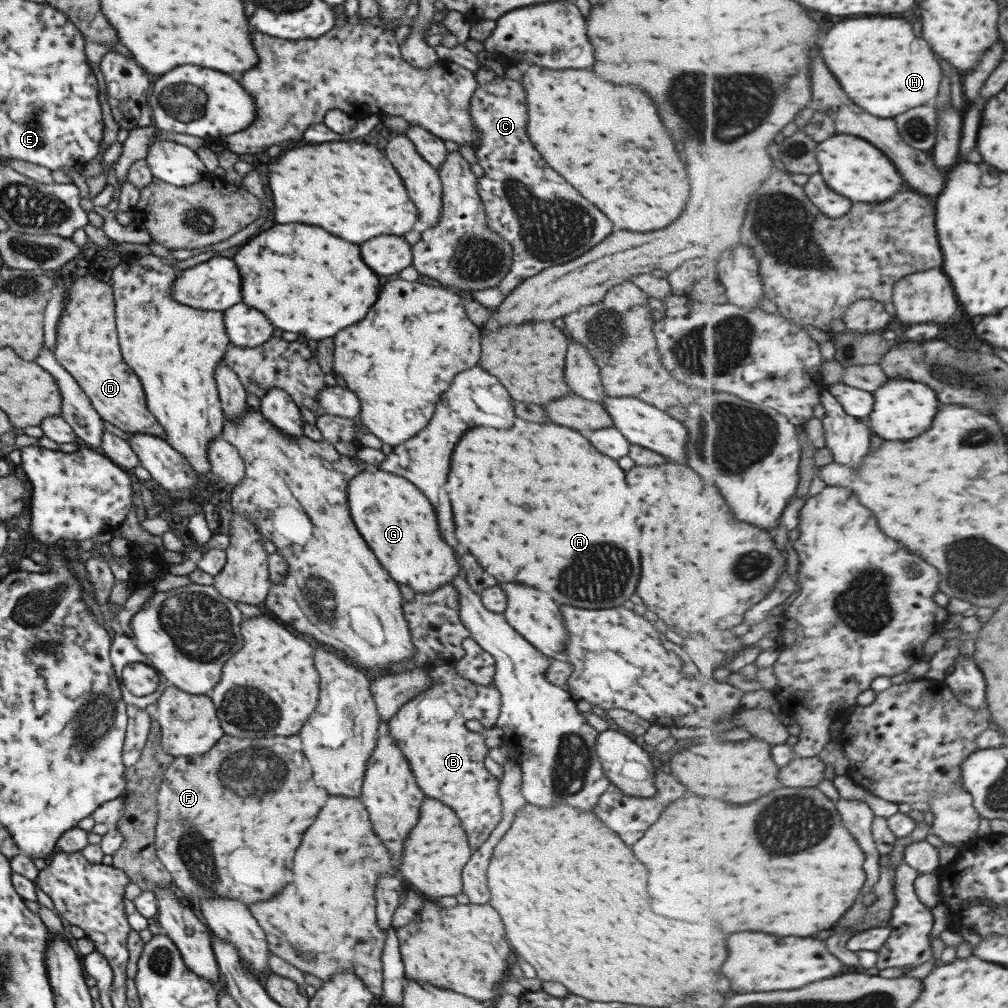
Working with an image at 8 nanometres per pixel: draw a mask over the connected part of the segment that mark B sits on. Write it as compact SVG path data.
M448 664L429 668L429 677L430 688L422 690L420 694L400 707L389 720L389 731L411 766L418 788L426 797L435 798L454 810L462 821L470 848L476 850L486 842L503 814L499 797L499 780L484 767L484 759L489 756L490 748L484 743L484 735L470 731L466 727L466 722L478 720L486 728L495 726L500 716L501 694L494 684L482 686L462 678L462 675Z

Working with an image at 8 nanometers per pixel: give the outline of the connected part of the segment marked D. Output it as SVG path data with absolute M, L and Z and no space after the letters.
M88 275L71 282L56 332L58 332L56 334L56 350L54 350L56 360L72 374L102 420L114 424L128 434L137 432L154 435L161 439L165 437L162 425L147 407L140 379L122 356L116 326L113 288L106 281Z

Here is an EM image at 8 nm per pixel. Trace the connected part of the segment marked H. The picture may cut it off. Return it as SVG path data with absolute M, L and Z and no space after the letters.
M900 18L846 20L836 24L830 30L830 34L822 38L820 46L828 66L834 70L834 74L838 74L838 80L842 82L842 86L846 86L846 92L850 94L850 98L854 98L854 102L858 102L862 108L870 110L876 116L896 118L912 108L926 106L940 96L944 68L940 66L940 60L936 58L930 44L924 38L916 36L914 26L908 20L900 20Z

